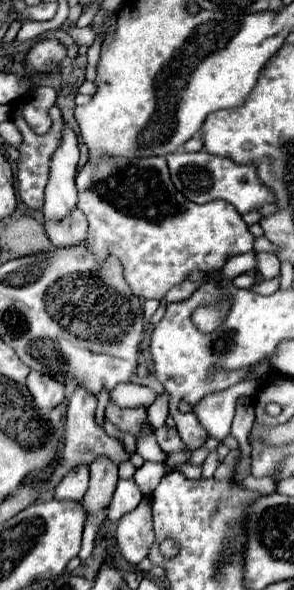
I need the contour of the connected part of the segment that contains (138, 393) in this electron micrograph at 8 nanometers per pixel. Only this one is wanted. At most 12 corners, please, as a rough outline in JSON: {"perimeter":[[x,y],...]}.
{"perimeter":[[135,383],[117,385],[111,401],[119,407],[149,407],[151,393]]}

